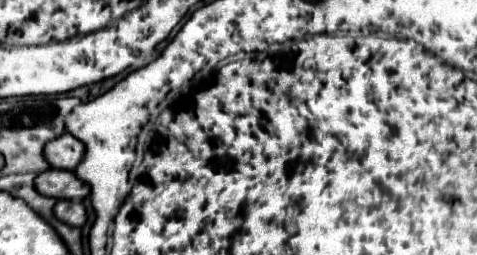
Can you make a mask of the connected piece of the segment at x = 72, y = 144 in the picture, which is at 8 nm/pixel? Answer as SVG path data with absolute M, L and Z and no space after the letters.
M62 134L60 138L46 142L44 148L46 162L52 168L62 168L62 170L74 170L82 160L82 154L84 146L78 144L78 140L72 134Z

